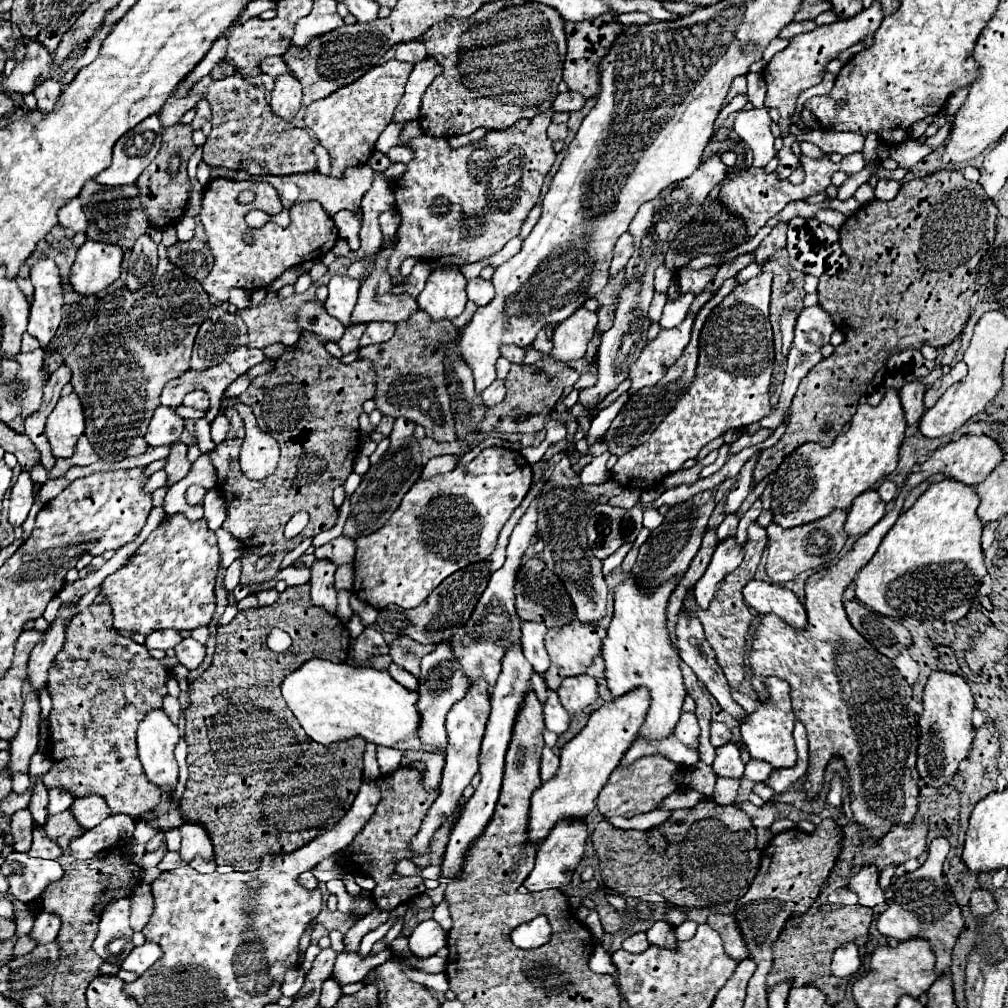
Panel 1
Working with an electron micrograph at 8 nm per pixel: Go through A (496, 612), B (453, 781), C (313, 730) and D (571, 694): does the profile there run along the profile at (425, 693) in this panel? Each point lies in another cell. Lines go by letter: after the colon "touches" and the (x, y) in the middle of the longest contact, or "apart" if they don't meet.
A: touches (459, 662)
B: touches (449, 711)
C: touches (419, 724)
D: apart

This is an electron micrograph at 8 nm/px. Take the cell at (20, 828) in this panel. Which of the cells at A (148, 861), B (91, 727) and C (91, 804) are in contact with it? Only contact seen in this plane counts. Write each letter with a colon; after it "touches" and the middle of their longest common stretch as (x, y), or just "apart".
A: apart
B: apart
C: apart

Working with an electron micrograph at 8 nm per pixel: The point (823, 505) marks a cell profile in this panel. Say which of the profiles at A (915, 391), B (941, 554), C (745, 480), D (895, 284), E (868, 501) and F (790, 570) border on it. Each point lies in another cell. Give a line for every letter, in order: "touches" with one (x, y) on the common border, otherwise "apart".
A: touches (902, 408)
B: apart
C: apart
D: touches (817, 442)
E: touches (857, 496)
F: touches (809, 522)

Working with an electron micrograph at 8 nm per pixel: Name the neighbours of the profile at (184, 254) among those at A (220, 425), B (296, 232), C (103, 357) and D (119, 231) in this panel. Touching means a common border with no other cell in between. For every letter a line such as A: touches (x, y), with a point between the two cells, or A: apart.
A: apart
B: touches (212, 260)
C: touches (179, 267)
D: apart

